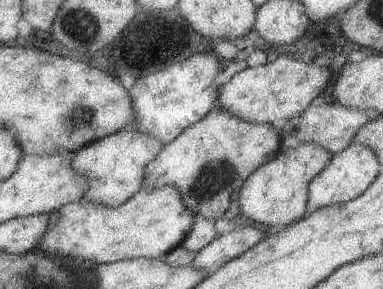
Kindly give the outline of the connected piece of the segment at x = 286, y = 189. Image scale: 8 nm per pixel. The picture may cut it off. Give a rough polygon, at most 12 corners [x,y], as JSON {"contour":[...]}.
{"contour":[[280,149],[244,179],[239,213],[271,230],[306,215],[330,152]]}

